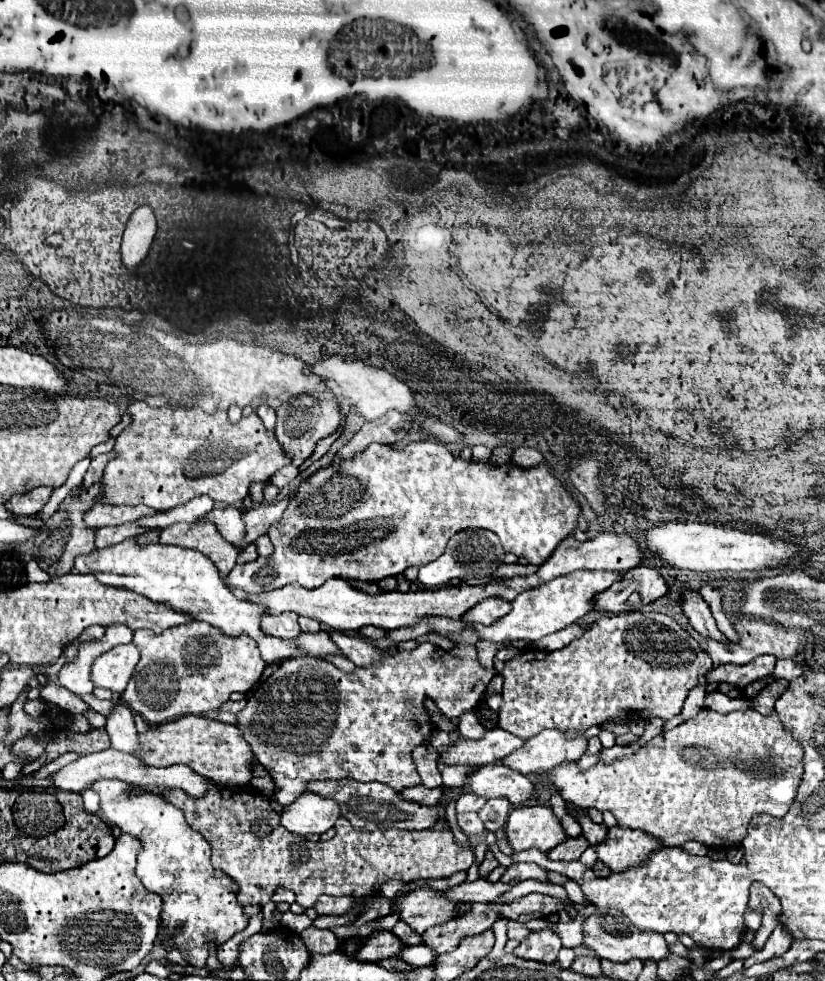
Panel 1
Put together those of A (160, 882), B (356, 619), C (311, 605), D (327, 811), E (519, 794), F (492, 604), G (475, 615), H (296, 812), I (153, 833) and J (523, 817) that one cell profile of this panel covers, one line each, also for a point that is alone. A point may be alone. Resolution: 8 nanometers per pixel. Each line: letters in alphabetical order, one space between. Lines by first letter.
A I
B C
D H
E
F G
J

